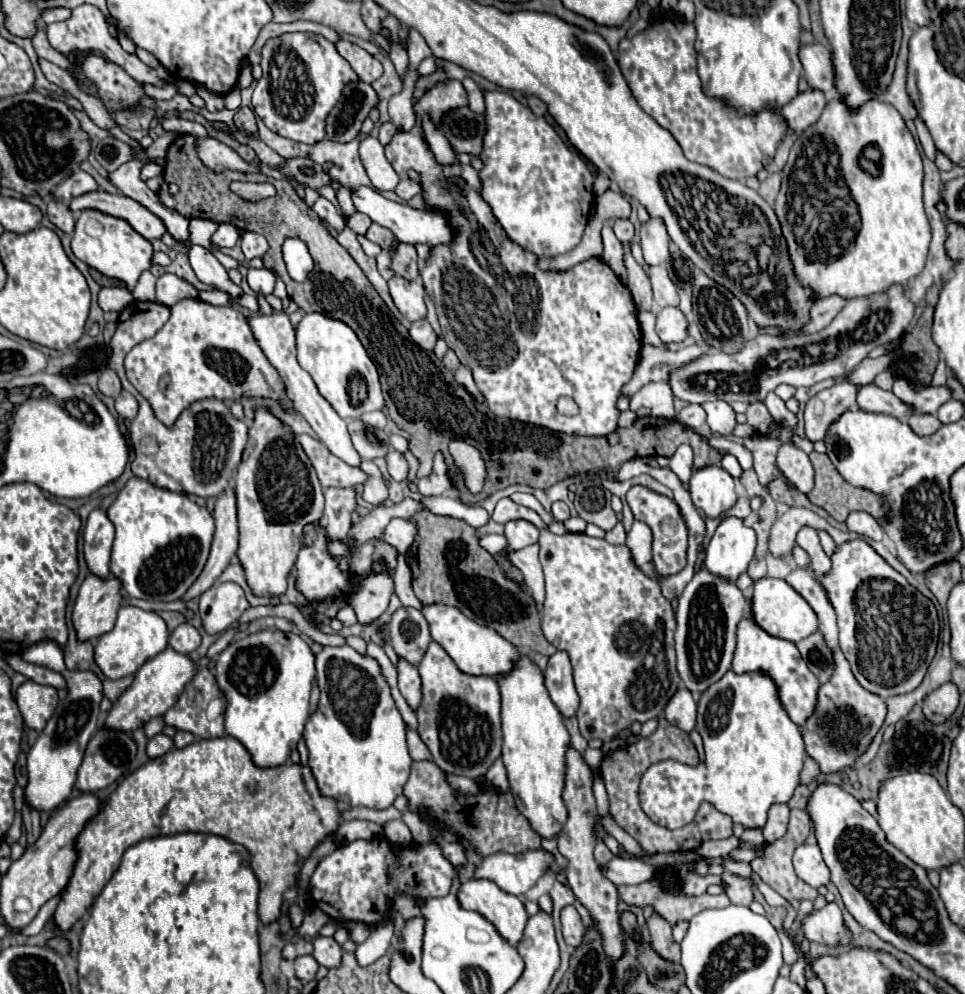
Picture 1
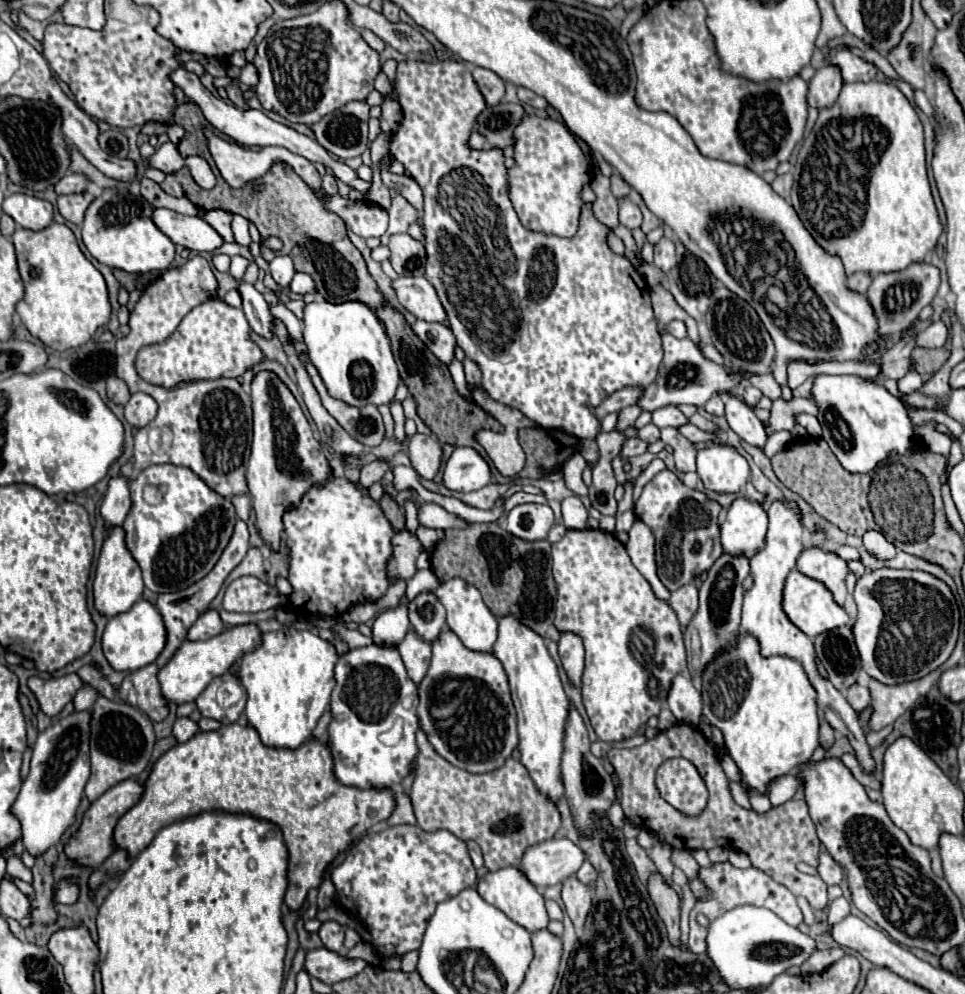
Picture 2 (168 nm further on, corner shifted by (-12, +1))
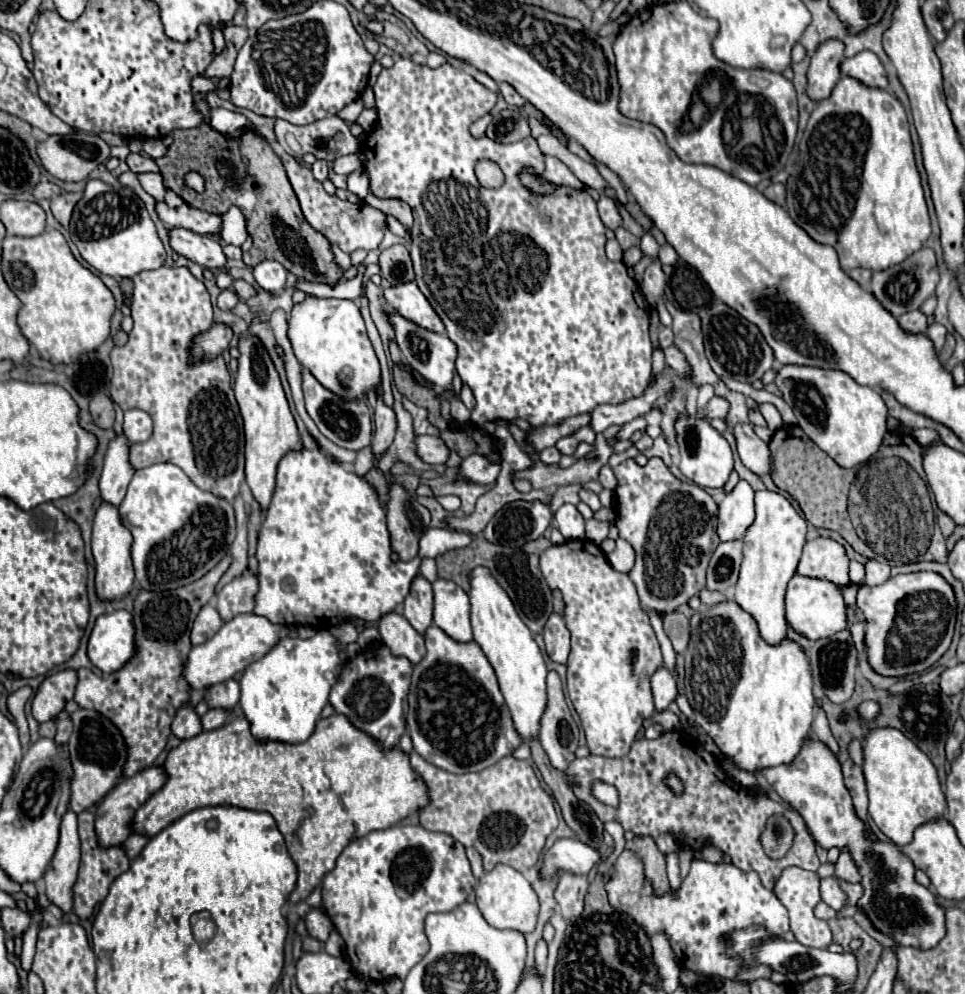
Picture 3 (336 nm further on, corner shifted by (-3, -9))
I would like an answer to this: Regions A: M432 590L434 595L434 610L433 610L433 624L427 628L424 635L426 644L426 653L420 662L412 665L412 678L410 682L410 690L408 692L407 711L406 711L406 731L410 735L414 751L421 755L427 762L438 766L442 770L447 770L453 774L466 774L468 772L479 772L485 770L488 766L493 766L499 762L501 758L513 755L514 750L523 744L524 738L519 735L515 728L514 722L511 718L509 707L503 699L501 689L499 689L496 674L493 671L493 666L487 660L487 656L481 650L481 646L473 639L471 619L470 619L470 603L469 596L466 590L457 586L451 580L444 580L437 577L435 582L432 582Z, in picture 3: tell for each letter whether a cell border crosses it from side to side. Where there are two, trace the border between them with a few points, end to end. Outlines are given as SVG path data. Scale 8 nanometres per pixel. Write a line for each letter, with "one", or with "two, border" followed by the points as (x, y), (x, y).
A: two, border (433, 623), (458, 641), (473, 640)

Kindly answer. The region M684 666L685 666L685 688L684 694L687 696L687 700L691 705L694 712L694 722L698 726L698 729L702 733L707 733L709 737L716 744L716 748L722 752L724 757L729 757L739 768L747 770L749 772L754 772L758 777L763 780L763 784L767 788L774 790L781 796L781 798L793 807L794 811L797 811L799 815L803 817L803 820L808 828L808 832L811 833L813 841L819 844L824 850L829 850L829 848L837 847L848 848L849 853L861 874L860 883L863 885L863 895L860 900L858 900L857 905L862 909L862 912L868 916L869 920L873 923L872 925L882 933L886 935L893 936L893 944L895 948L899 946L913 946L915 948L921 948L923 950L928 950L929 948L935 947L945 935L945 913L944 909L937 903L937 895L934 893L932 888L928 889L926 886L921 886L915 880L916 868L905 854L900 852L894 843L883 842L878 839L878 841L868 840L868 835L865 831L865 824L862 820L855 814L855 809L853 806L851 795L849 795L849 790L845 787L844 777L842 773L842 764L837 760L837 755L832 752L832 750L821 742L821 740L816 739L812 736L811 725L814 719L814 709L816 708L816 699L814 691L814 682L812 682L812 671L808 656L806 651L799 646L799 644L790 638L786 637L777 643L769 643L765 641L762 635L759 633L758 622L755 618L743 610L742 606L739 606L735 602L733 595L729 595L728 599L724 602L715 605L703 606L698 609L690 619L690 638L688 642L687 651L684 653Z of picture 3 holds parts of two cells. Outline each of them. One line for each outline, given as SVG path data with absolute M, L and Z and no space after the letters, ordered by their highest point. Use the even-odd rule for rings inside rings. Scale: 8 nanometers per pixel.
M729 595L724 602L715 605L703 606L698 609L690 619L690 638L687 651L684 653L685 666L685 688L684 694L694 712L694 722L702 733L707 733L716 744L716 748L722 752L724 757L729 757L739 768L749 772L756 773L760 768L788 765L794 760L795 756L801 751L801 745L805 738L812 736L811 725L814 719L814 709L816 708L816 699L814 691L814 682L812 682L812 671L806 651L799 644L786 637L777 643L765 641L759 633L758 622L755 618L743 610L735 602L733 595Z
M813 736L807 737L801 745L799 754L788 765L780 764L779 766L760 768L756 775L763 780L763 784L767 788L777 792L786 803L793 807L794 811L797 811L803 817L813 841L824 850L829 850L832 847L838 849L846 847L849 849L855 864L859 867L862 878L860 883L863 885L864 891L857 905L868 916L877 930L893 936L895 948L913 946L928 950L941 941L946 931L945 913L944 909L937 903L937 895L932 888L928 889L916 882L914 877L916 868L913 862L905 854L902 854L894 843L883 842L880 839L878 841L868 840L865 824L855 814L851 795L845 787L842 764L827 744Z

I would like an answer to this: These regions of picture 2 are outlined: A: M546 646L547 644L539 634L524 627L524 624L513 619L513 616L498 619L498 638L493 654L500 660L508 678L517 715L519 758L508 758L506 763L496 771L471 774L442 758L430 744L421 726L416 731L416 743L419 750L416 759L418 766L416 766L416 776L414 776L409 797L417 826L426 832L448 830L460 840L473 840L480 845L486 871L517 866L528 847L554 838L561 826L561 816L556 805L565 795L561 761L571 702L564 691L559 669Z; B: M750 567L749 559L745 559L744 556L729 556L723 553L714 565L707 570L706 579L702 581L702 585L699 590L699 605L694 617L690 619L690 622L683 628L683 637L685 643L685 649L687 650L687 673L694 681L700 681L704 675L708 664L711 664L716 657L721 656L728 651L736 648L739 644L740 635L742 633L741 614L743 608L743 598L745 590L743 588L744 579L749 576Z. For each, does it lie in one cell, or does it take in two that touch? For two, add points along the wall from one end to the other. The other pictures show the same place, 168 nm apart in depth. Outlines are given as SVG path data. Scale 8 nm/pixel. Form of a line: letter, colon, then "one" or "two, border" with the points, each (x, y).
A: two, border (518, 758), (518, 761), (527, 771), (535, 787), (555, 805)
B: one

